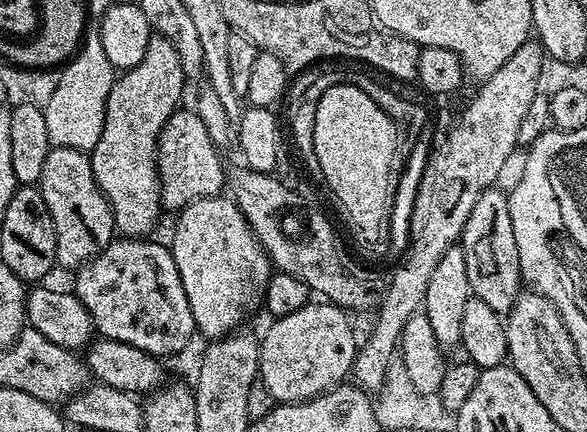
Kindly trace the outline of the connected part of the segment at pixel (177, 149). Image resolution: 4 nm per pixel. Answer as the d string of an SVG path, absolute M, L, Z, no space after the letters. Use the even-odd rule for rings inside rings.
M191 108L174 110L169 116L169 120L165 120L165 128L161 128L159 147L155 153L155 163L159 173L159 201L162 209L178 212L189 204L193 204L193 200L222 195L225 190L225 165L223 166L219 157L221 157L221 151L218 146L213 144L213 140L209 140L209 132L205 128L201 116Z

